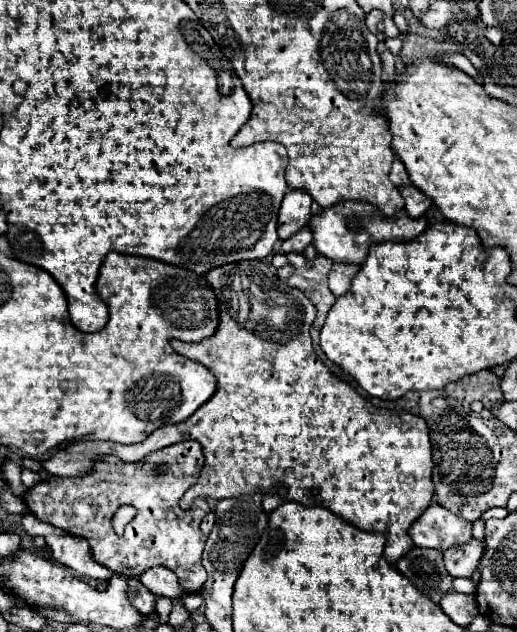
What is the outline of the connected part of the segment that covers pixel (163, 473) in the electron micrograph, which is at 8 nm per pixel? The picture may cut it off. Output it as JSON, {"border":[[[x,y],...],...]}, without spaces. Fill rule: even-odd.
{"border":[[[181,441],[163,447],[149,453],[145,461],[139,463],[125,463],[115,455],[107,455],[99,457],[91,473],[83,477],[51,477],[37,483],[23,495],[23,503],[41,521],[55,525],[69,535],[85,537],[93,557],[113,573],[139,577],[149,567],[163,565],[175,571],[187,593],[197,593],[207,581],[207,573],[201,565],[207,537],[201,533],[199,523],[211,509],[207,501],[199,497],[185,511],[179,507],[179,499],[197,481],[201,467],[203,449],[197,441]],[[121,505],[133,505],[137,509],[137,515],[125,527],[123,537],[115,535],[111,527],[111,517]]]}

